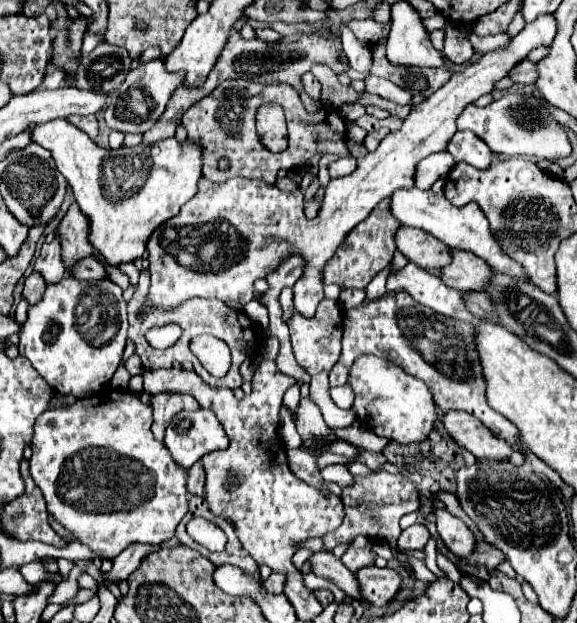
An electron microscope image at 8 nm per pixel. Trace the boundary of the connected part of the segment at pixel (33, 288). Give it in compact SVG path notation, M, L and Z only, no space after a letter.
M32 273L26 283L24 283L24 297L28 299L30 305L34 305L36 301L40 301L42 293L44 293L44 287L46 283L42 281L42 275L40 273Z

